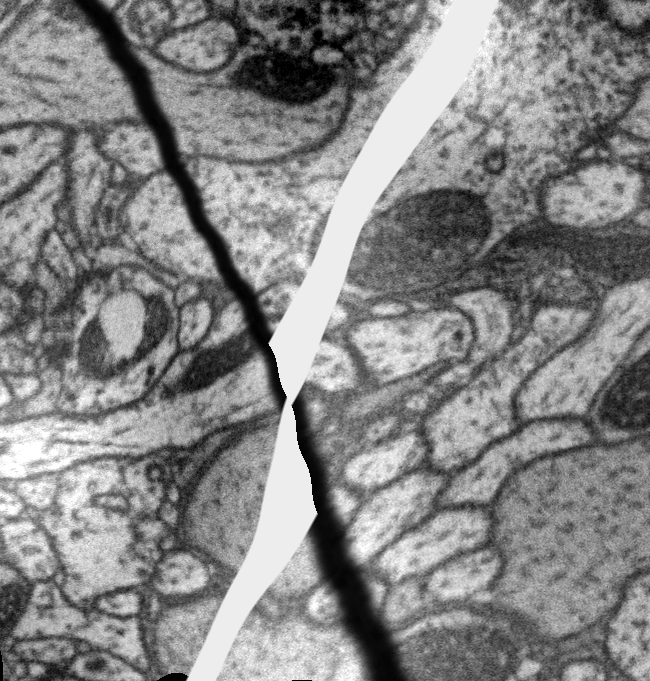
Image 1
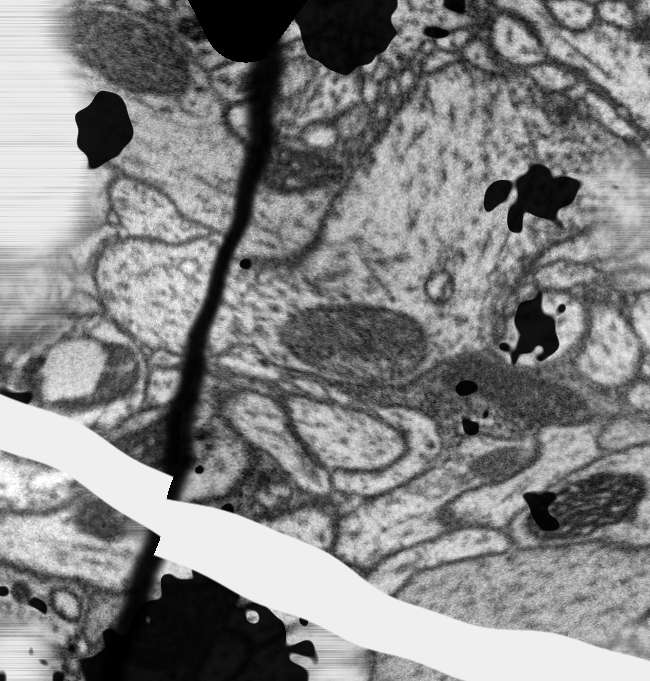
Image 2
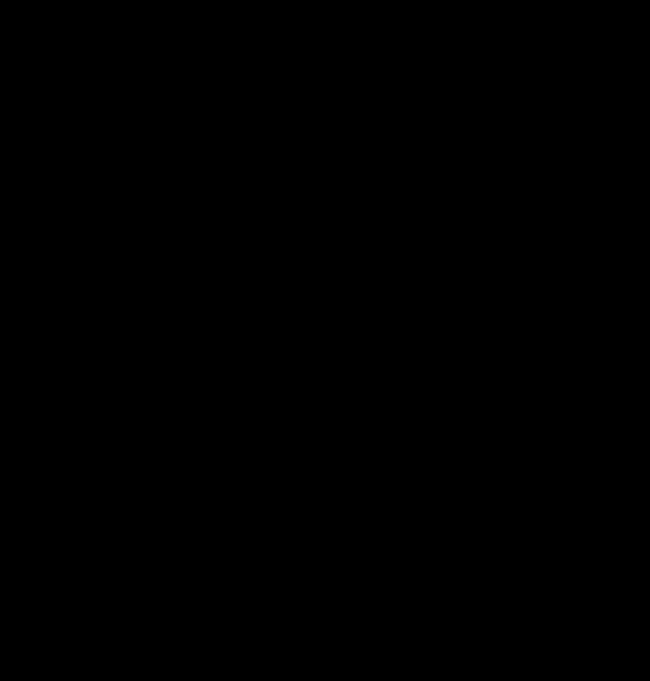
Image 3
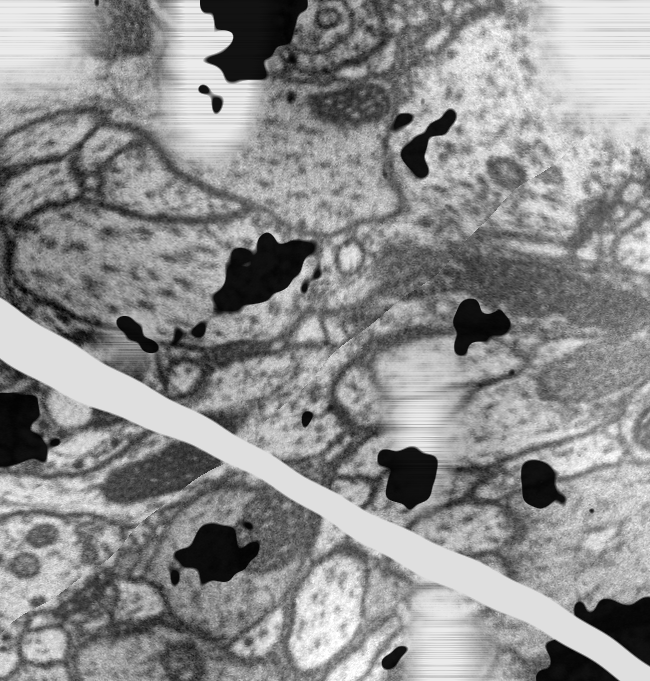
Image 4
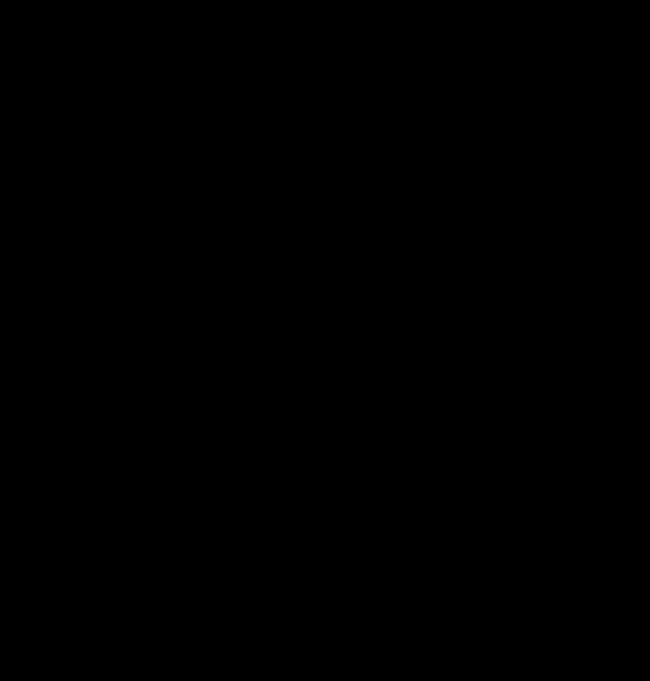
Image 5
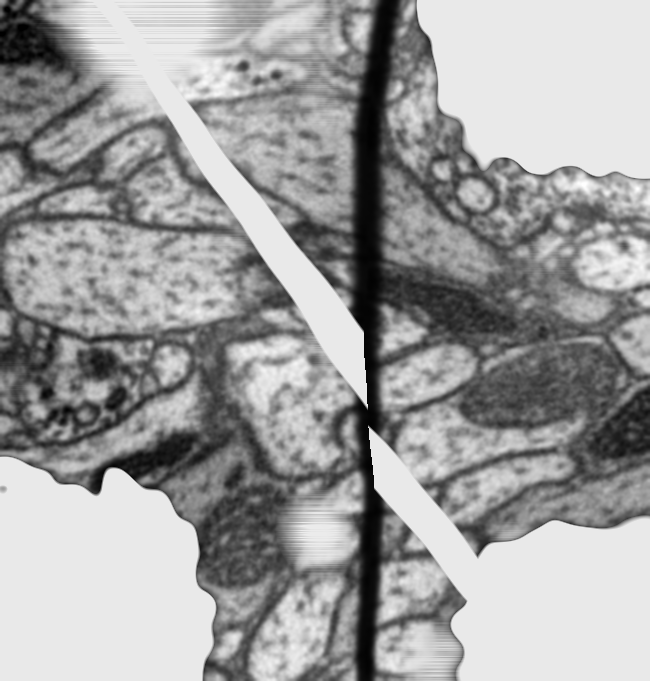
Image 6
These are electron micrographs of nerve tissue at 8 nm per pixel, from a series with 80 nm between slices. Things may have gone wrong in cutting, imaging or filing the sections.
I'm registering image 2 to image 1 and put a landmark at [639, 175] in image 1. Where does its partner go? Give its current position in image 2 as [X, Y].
[570, 311]

